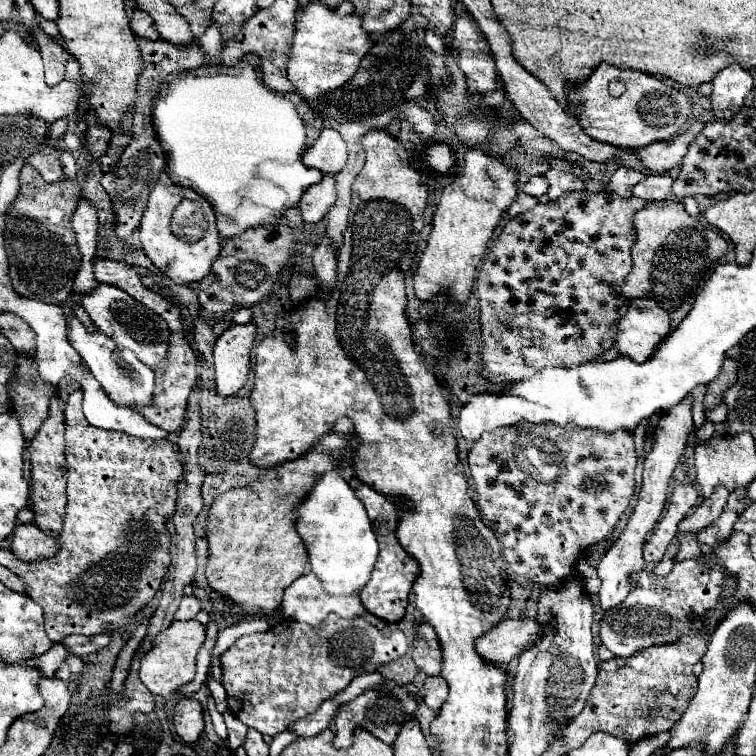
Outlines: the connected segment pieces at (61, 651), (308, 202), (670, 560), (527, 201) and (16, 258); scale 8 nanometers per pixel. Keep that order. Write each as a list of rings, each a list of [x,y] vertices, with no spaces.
[[[53,643],[47,653],[39,655],[39,661],[35,661],[35,665],[39,665],[39,669],[43,669],[43,675],[51,677],[65,663],[67,657],[69,657],[67,647],[61,643]]]
[[[329,175],[327,179],[323,177],[317,185],[311,185],[299,201],[303,221],[319,223],[335,205],[335,201],[337,201],[337,181],[333,175]]]
[[[666,553],[662,561],[659,562],[654,568],[654,573],[659,576],[665,576],[671,572],[674,563],[674,556],[670,555],[669,553]]]
[[[519,193],[517,199],[509,205],[507,217],[515,217],[515,215],[519,215],[519,213],[523,213],[523,211],[535,207],[535,205],[537,205],[537,199],[535,199],[535,197],[529,197],[527,193]]]
[[[23,165],[19,175],[19,195],[7,211],[5,249],[9,255],[9,275],[19,295],[45,303],[63,303],[73,293],[73,281],[79,271],[81,255],[71,229],[71,215],[81,197],[77,181],[45,183],[41,175]]]

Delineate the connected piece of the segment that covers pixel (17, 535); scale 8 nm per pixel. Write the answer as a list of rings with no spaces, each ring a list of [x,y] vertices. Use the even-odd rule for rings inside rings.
[[[35,523],[17,525],[11,541],[11,551],[21,561],[35,561],[41,557],[51,557],[59,551],[59,539],[47,537]]]

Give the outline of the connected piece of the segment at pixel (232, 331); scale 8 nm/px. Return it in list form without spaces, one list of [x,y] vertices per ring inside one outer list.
[[[253,323],[233,325],[215,341],[215,383],[221,395],[233,395],[245,385],[255,331]]]

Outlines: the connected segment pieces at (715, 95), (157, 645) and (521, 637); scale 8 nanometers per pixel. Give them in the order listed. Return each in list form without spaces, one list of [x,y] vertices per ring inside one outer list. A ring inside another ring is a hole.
[[[731,63],[723,67],[711,81],[711,107],[715,117],[731,119],[743,107],[745,97],[753,89],[753,77],[739,63]]]
[[[173,621],[161,635],[153,639],[153,647],[149,653],[141,659],[141,669],[139,677],[145,683],[145,687],[163,699],[171,699],[173,693],[179,691],[179,687],[187,685],[195,677],[195,661],[197,661],[197,651],[205,641],[205,627],[195,621]]]
[[[535,617],[503,619],[485,637],[477,639],[477,653],[495,665],[507,665],[543,635],[543,625]]]

